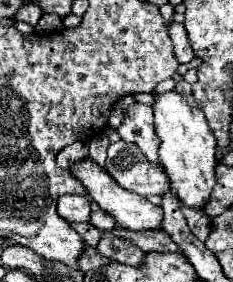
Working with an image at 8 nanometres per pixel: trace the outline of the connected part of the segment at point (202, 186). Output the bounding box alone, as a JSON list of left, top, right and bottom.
[153,91,217,209]

